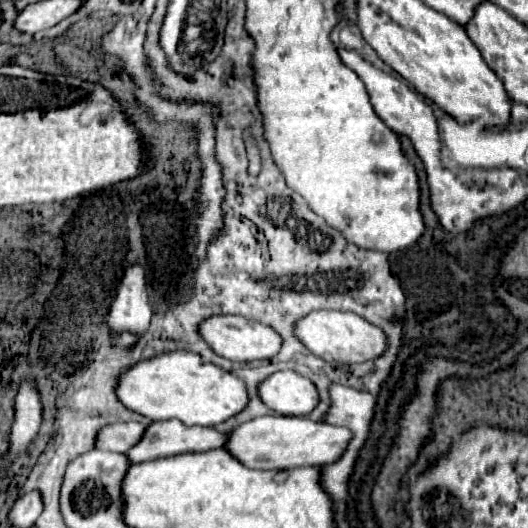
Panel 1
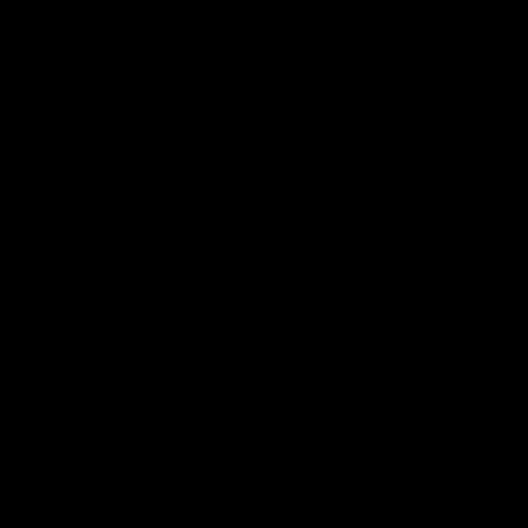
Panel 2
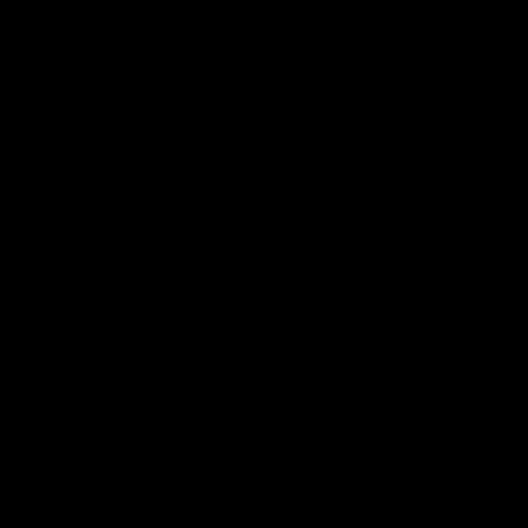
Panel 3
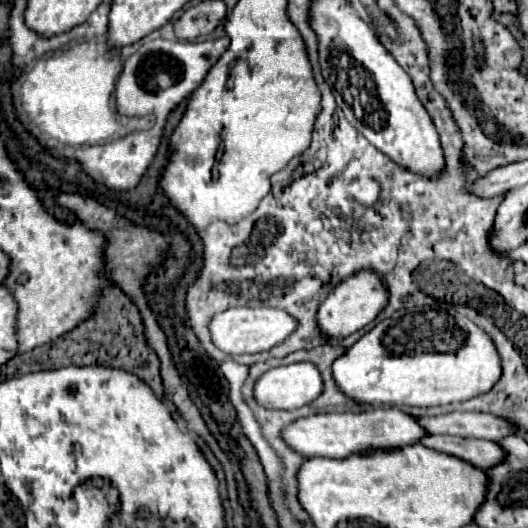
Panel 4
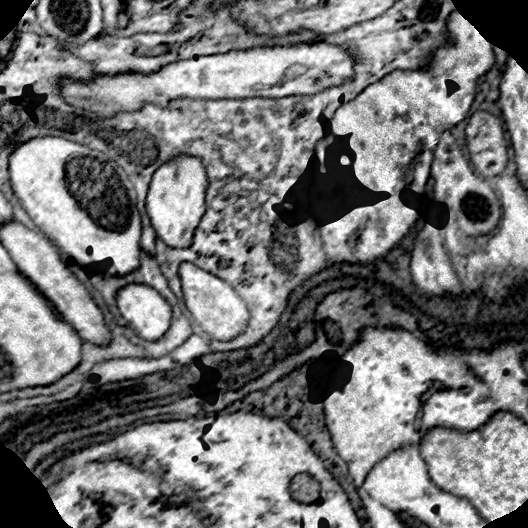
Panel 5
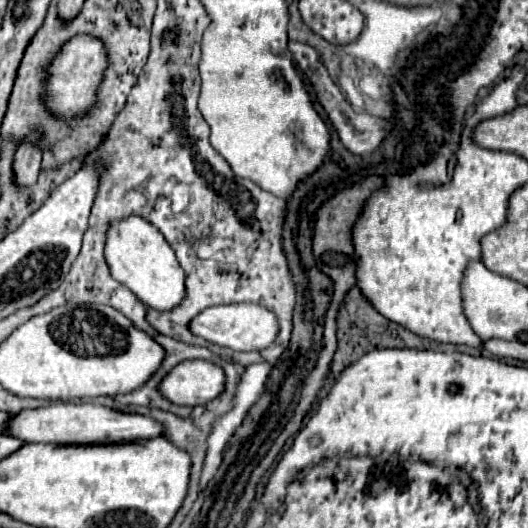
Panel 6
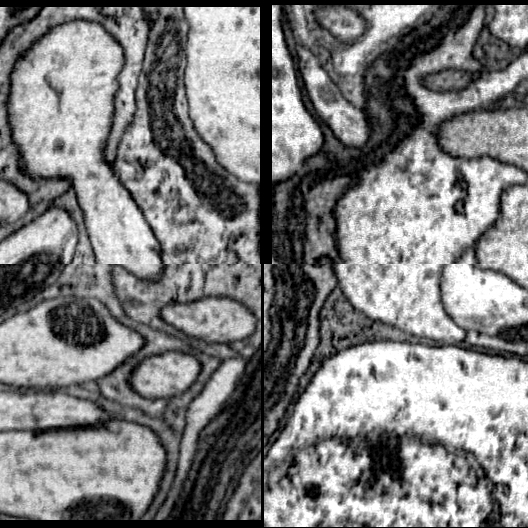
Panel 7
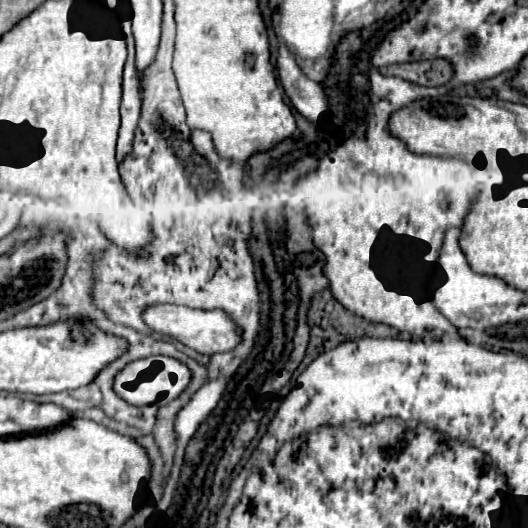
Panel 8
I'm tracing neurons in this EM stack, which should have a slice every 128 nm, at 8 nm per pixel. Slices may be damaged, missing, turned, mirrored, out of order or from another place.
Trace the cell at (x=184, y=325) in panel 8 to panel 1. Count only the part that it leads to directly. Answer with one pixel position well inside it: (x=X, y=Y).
(x=330, y=335)

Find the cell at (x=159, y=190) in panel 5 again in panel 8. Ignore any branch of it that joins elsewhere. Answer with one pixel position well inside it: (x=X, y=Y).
(x=51, y=91)

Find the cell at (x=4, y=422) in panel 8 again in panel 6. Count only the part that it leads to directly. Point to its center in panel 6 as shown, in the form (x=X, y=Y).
(x=61, y=424)

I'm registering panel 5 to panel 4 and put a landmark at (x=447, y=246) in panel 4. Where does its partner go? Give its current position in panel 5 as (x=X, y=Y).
(x=151, y=118)

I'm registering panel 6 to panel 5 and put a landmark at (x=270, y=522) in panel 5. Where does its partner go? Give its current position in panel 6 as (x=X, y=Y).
(x=456, y=437)

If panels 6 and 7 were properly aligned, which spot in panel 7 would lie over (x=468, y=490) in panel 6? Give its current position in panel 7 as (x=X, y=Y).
(x=468, y=489)

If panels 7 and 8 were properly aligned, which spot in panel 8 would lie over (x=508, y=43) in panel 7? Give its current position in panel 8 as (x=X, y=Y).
(x=494, y=38)

